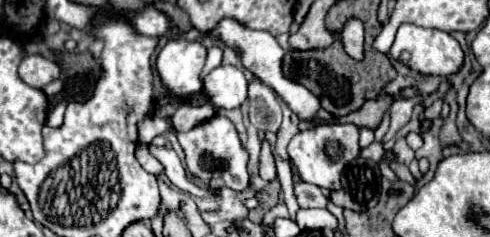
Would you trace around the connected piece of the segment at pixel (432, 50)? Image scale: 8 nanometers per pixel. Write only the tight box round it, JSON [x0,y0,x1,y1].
[390,23,464,77]

